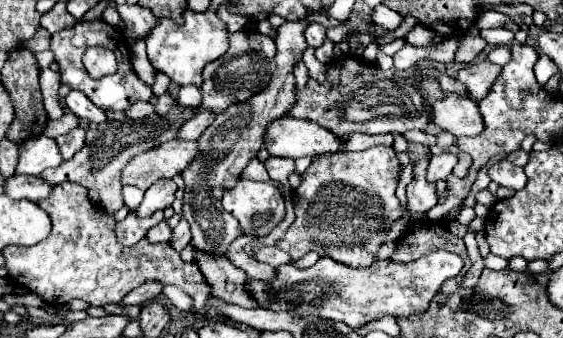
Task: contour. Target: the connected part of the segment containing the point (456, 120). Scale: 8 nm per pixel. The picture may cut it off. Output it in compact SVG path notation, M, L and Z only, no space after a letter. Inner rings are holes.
M453 92L445 94L433 104L433 122L455 136L477 136L477 132L481 132L483 128L477 104L467 96Z

